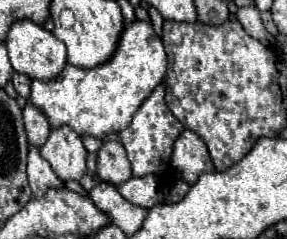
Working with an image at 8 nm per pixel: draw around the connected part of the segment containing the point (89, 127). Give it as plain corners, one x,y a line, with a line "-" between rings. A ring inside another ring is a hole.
136,20
132,24
126,24
120,42
118,42
118,50
116,54
106,62
100,64
96,68
76,68
76,66
66,66
60,76
56,76
50,82
38,82
32,80
30,86
30,104
34,104
38,110
44,112
44,116
50,122
50,128
60,128
60,126
70,126
78,136
94,136
94,138
106,138
108,134
116,134
122,132
130,120
134,118
136,110
140,108
140,104
150,96
150,92
164,80
166,76
166,52
164,46
160,42
160,38
156,36
156,32
152,30
152,26
148,22

